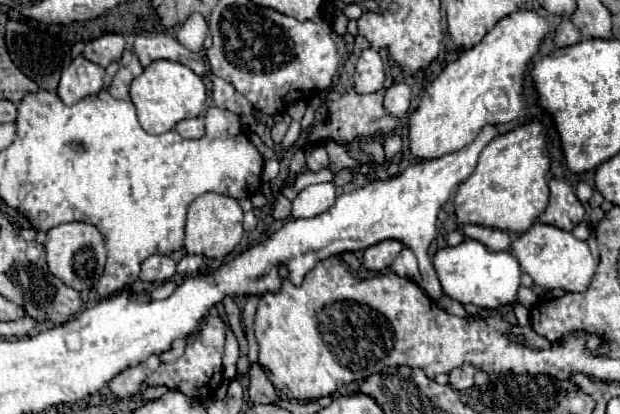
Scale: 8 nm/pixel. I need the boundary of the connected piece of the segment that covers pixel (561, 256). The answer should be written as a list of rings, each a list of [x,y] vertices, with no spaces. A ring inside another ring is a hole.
[[[536,221],[526,233],[514,239],[512,253],[516,255],[522,271],[528,273],[534,279],[534,285],[542,289],[564,289],[580,293],[588,289],[596,271],[596,261],[586,241],[576,239],[570,231],[558,229],[554,225],[544,225],[540,221]]]

